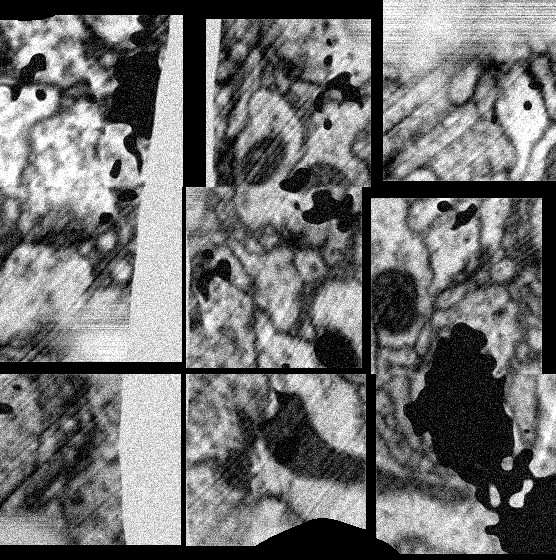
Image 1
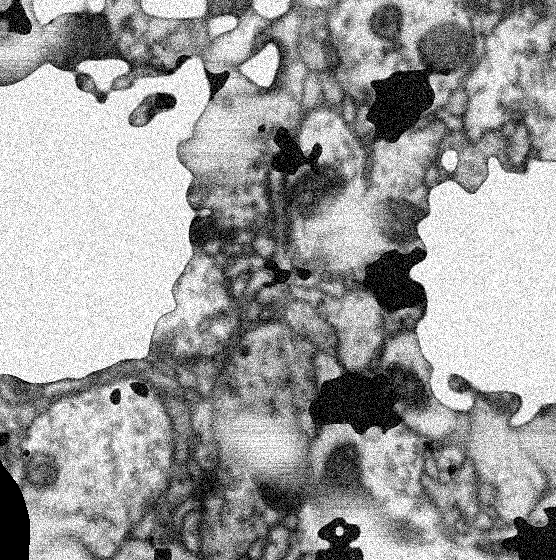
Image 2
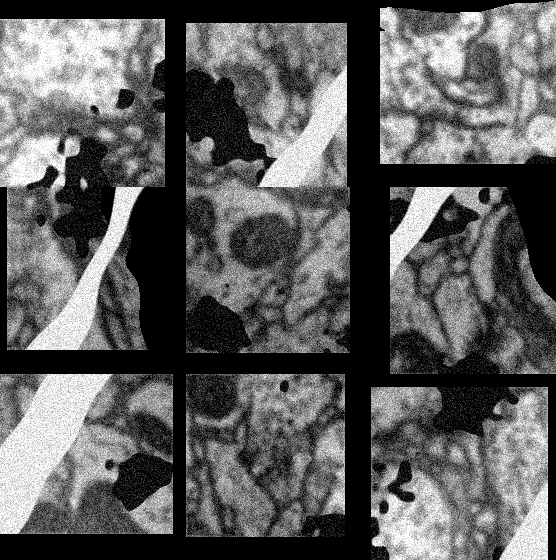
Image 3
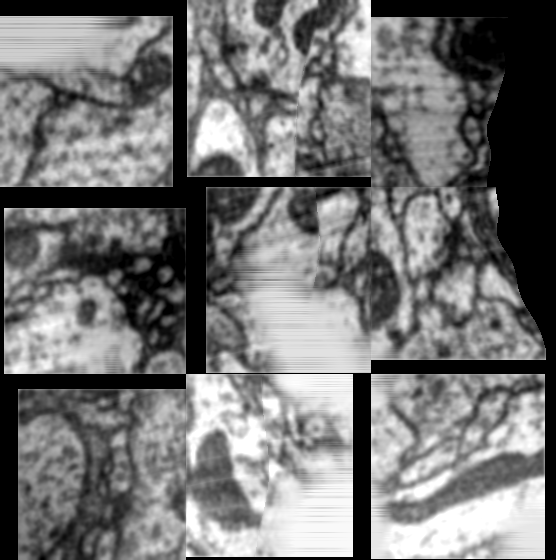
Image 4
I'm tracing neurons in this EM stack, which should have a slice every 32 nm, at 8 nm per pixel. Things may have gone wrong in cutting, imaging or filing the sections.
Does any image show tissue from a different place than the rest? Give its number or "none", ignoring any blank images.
none

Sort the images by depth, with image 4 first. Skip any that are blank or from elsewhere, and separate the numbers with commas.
4, 2, 3, 1

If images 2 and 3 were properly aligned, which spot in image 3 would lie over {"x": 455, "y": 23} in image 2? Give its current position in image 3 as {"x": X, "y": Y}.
{"x": 279, "y": 216}

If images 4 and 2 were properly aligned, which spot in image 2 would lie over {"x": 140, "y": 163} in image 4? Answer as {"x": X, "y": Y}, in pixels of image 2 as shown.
{"x": 256, "y": 145}

